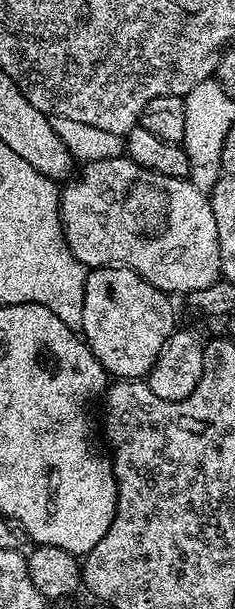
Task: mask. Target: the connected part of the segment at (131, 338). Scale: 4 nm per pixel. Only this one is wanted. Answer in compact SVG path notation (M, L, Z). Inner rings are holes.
M94 267L86 274L79 331L106 373L138 381L148 376L175 330L169 299L166 292L126 267Z

